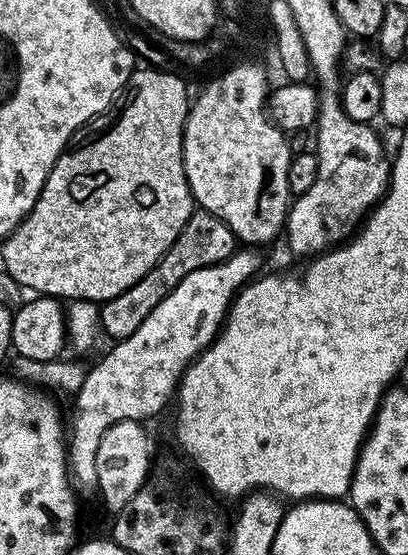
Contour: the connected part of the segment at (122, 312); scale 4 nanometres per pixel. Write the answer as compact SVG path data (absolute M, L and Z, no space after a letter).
M192 209L191 219L187 221L177 240L173 240L165 256L161 256L161 260L157 260L157 264L149 268L149 272L145 272L145 276L141 276L141 280L137 280L133 288L125 288L121 296L113 296L113 300L99 306L102 333L108 334L111 340L132 336L144 323L149 312L152 312L189 272L194 272L197 268L216 266L218 262L224 262L229 255L235 253L236 249L235 233L224 222L217 220L217 216L213 216L208 210Z

